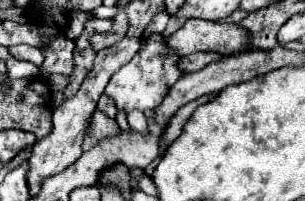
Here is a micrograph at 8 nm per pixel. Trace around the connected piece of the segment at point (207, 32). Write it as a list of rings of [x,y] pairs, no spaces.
[[[189,19],[185,25],[165,41],[165,55],[191,55],[197,51],[215,51],[221,55],[243,51],[249,43],[249,33],[239,25],[231,23],[215,23],[205,19]]]

